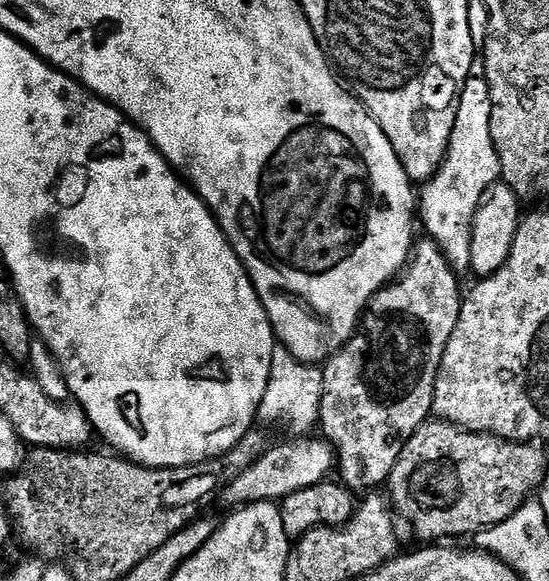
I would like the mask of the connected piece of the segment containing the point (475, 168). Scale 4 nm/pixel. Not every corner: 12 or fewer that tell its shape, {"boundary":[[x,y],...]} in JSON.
{"boundary":[[471,74],[446,157],[416,200],[425,235],[470,272],[472,218],[502,167],[490,85]]}

